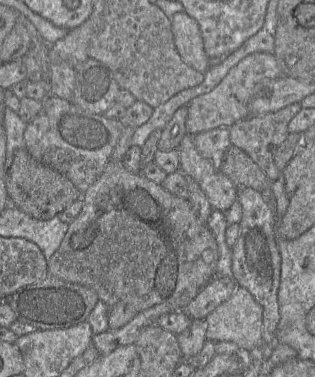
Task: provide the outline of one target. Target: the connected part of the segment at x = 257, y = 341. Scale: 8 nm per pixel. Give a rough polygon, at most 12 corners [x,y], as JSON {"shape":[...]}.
{"shape":[[238,286],[206,316],[206,340],[263,344],[262,306]]}

